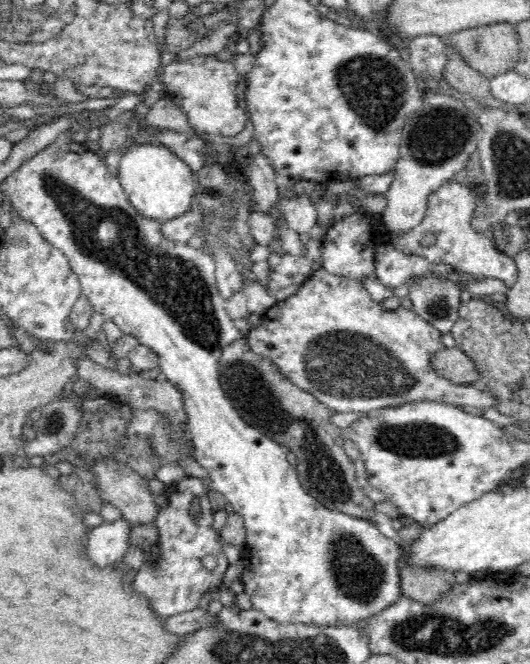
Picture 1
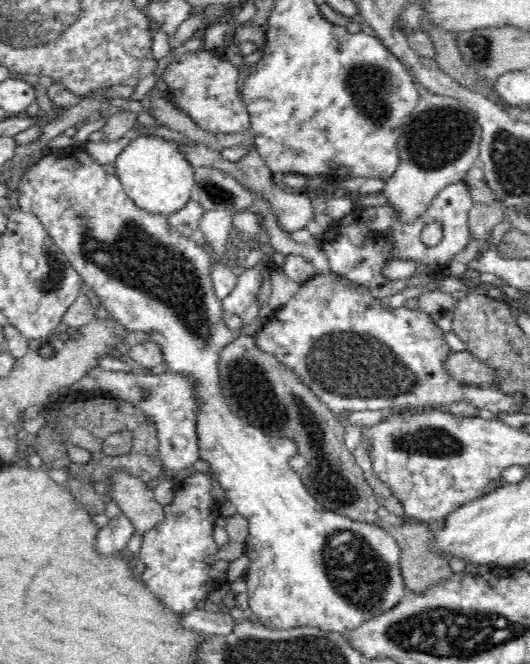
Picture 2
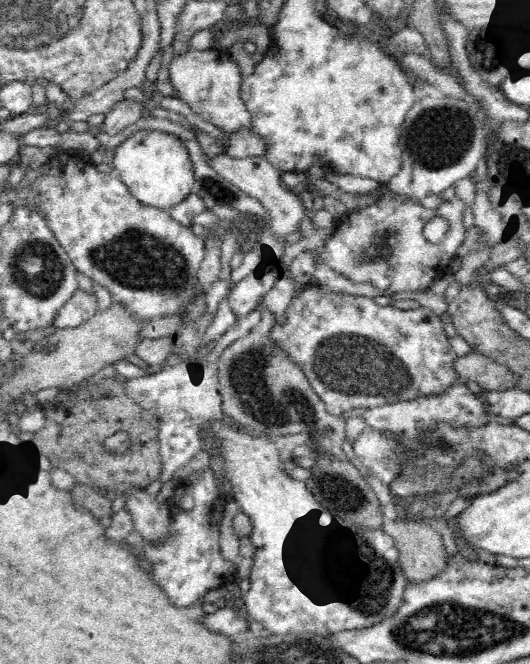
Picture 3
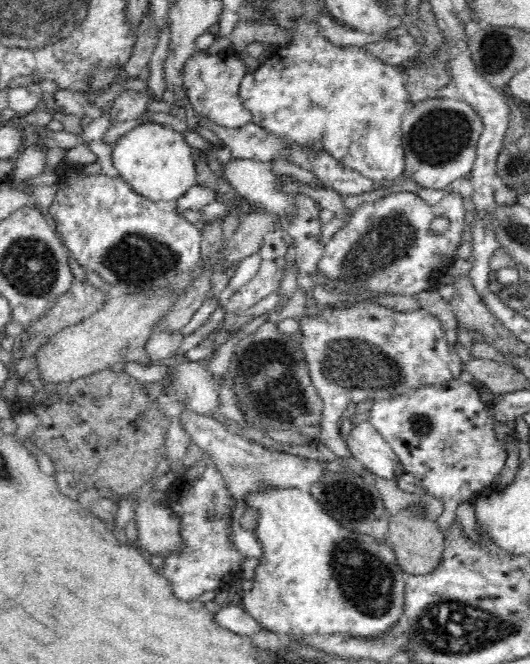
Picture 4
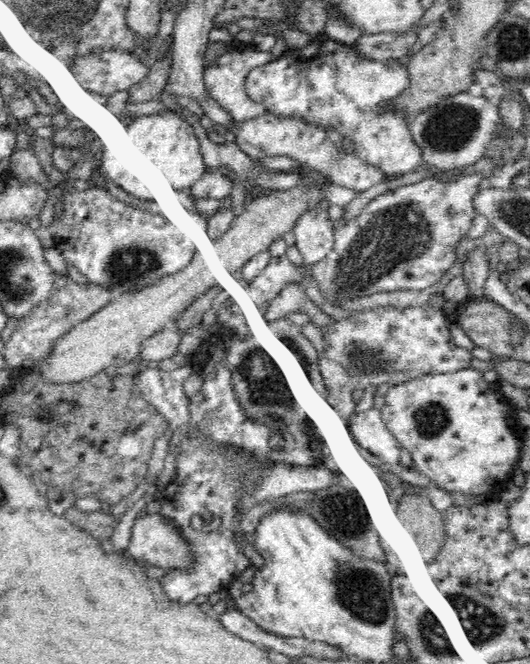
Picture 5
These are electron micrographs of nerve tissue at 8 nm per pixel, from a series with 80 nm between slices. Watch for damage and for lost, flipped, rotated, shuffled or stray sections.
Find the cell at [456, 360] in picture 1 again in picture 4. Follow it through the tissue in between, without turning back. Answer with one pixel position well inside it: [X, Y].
[501, 378]

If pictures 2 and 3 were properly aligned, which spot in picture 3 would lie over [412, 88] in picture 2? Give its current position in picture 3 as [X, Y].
[412, 88]

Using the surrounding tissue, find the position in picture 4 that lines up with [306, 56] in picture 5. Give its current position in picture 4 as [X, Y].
[295, 64]

